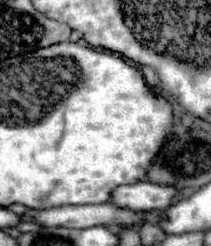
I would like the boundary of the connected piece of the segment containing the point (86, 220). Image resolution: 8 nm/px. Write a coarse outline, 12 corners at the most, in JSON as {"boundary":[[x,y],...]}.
{"boundary":[[101,205],[29,209],[21,221],[41,227],[137,225],[143,213]]}

